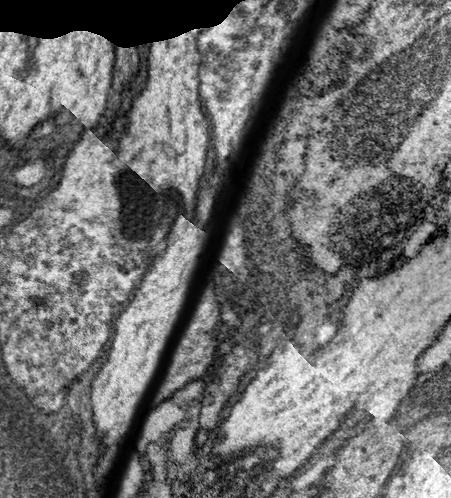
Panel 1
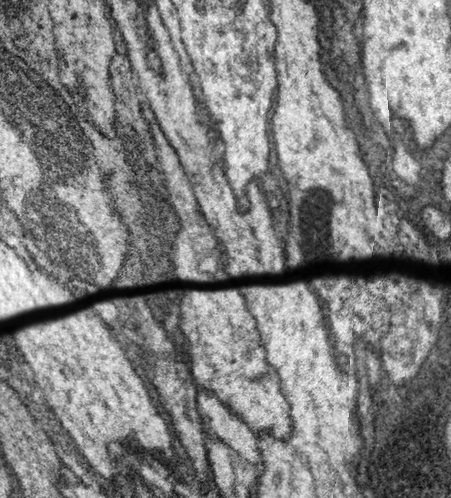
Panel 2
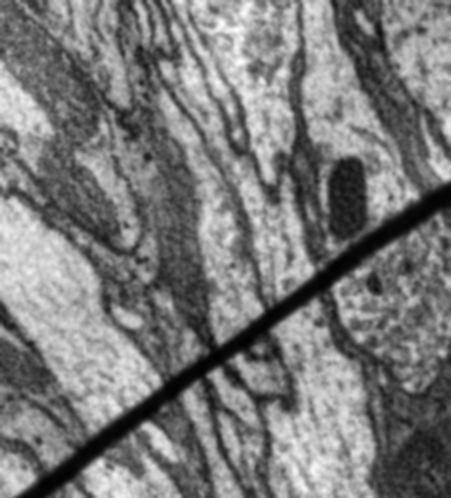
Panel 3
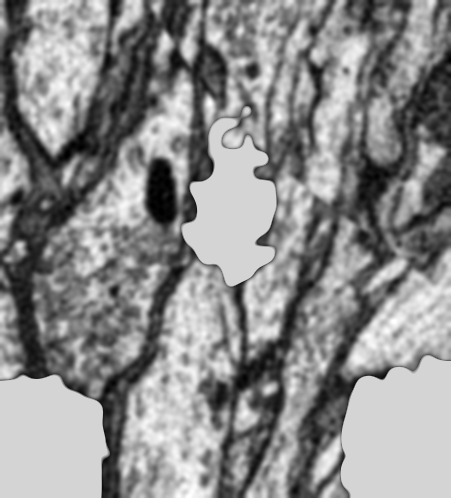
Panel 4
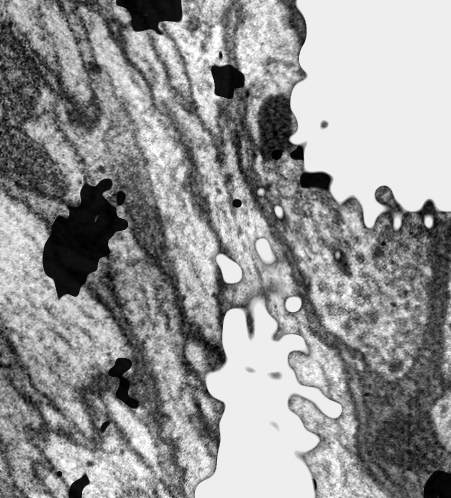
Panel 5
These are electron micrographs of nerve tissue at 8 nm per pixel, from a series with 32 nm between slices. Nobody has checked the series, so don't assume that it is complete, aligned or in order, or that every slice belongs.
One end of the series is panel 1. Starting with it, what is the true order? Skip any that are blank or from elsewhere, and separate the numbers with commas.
1, 2, 3, 5, 4

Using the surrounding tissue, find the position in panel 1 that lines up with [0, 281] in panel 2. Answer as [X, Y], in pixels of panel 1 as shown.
[446, 265]

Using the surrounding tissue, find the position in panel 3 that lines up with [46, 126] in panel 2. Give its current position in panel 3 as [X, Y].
[64, 92]

